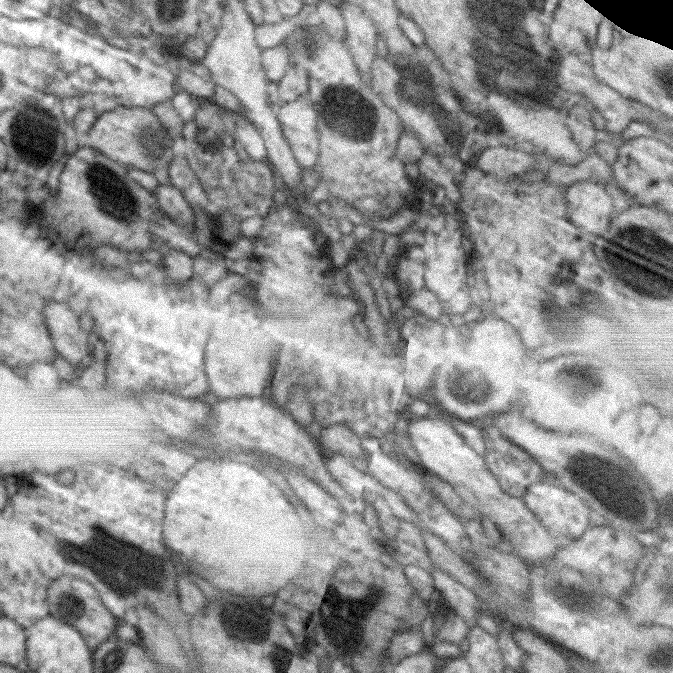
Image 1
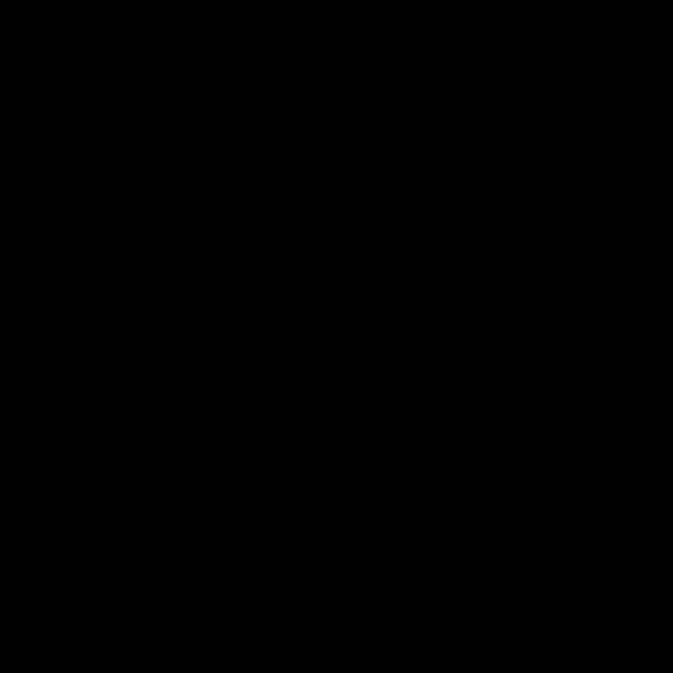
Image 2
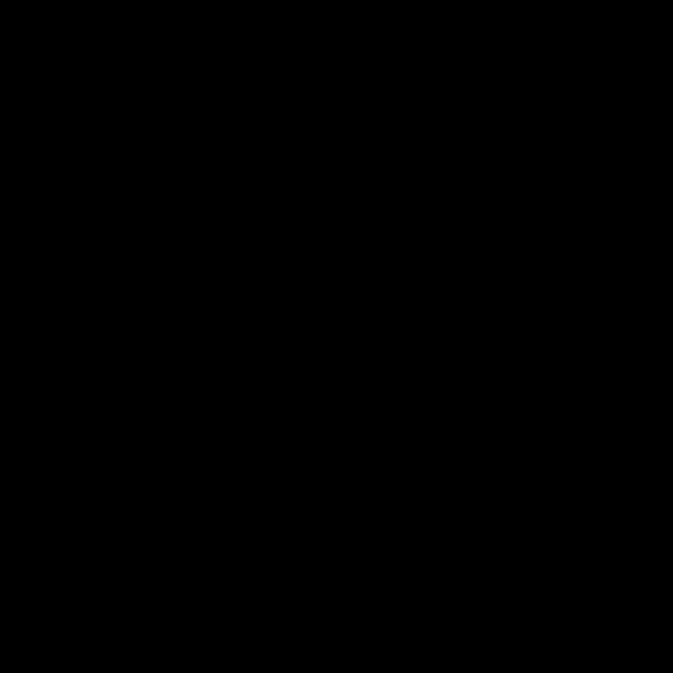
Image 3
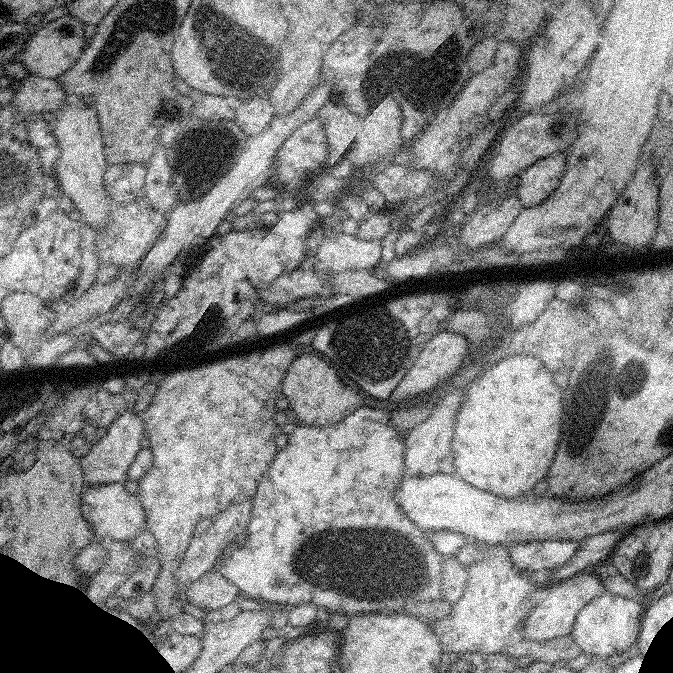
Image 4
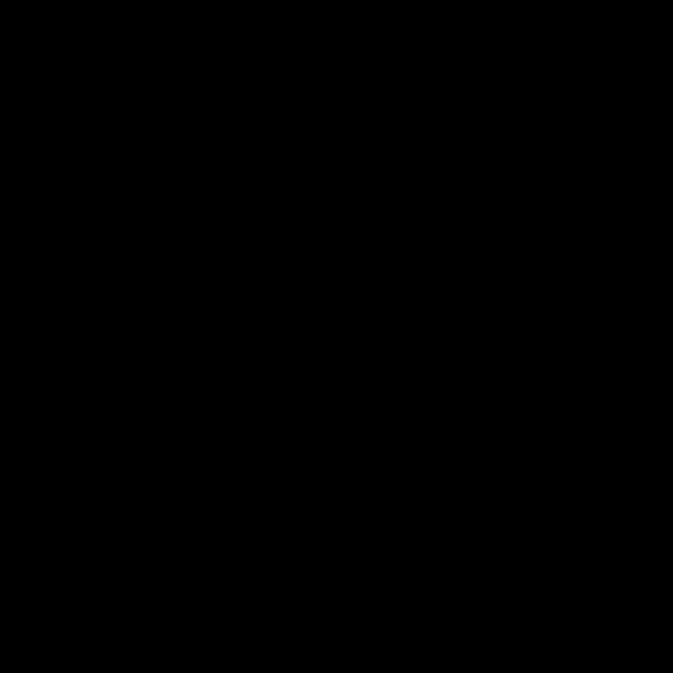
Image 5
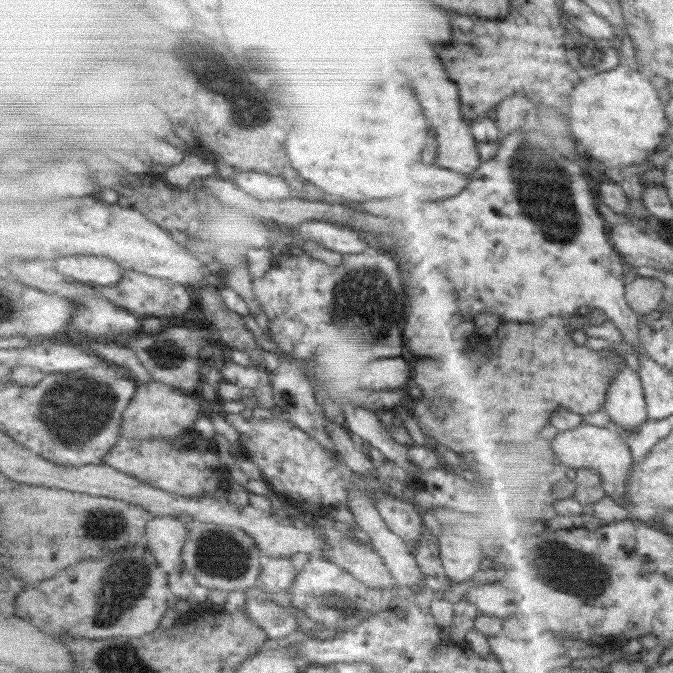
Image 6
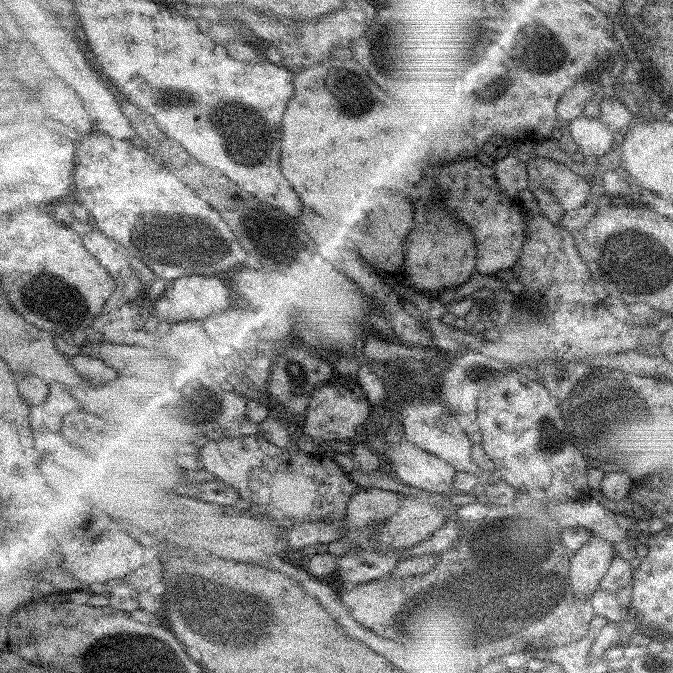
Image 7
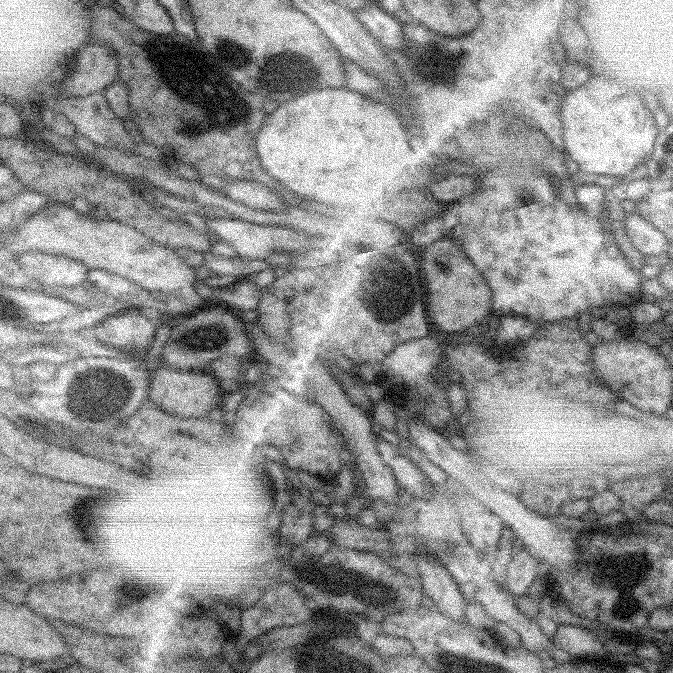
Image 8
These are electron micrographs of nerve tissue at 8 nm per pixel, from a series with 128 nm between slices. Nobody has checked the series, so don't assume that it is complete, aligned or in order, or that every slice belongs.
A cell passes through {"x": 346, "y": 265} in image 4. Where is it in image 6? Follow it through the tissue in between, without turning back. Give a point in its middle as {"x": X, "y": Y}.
{"x": 259, "y": 379}

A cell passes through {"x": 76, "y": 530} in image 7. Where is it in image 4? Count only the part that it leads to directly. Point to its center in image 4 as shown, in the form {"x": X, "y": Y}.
{"x": 253, "y": 117}

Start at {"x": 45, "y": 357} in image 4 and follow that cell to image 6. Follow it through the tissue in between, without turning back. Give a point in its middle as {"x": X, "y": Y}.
{"x": 492, "y": 599}

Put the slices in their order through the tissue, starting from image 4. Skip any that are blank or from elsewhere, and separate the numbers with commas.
4, 6, 8, 1, 7

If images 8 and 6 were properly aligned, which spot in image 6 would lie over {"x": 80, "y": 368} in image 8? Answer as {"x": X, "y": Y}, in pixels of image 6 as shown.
{"x": 65, "y": 374}

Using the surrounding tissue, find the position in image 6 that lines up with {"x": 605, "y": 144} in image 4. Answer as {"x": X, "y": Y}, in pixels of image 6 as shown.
{"x": 39, "y": 229}

